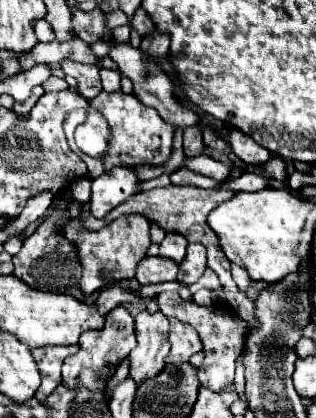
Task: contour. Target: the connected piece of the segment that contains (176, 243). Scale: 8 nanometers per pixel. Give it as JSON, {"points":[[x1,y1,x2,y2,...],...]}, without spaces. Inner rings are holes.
{"points":[[166,234,166,238,164,238,162,244,160,244,158,256,160,256,160,258,174,260,176,264,180,264,180,262,184,260,186,246,188,246,188,242,186,242,184,238,178,238,178,234]]}

